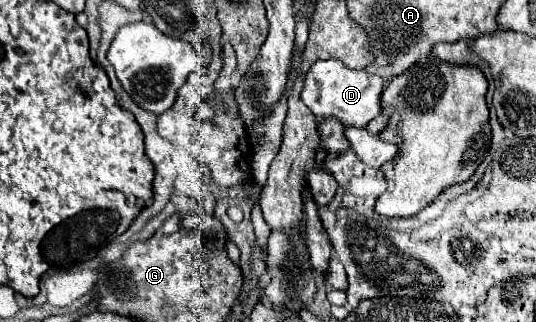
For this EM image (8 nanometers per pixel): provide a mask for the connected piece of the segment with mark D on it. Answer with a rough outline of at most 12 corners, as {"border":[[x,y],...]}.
{"border":[[320,60],[302,102],[320,118],[366,128],[384,78]]}

